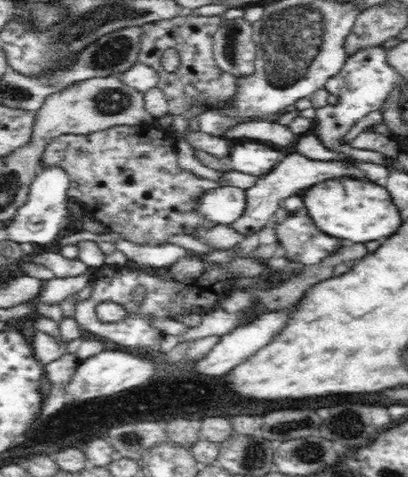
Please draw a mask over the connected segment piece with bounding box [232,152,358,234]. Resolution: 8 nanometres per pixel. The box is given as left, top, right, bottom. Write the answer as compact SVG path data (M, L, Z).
M298 152L294 153L294 156L285 157L280 164L274 165L268 174L262 175L252 187L246 190L248 197L246 212L240 220L236 220L232 225L240 231L254 234L269 222L271 216L280 208L280 204L284 200L296 196L300 190L310 188L312 184L316 184L320 180L326 180L330 176L340 176L340 174L354 176L354 178L358 176L356 170L350 170L350 168L344 168L344 166L338 166L338 164L328 164L328 162L312 162L312 160L306 160Z

